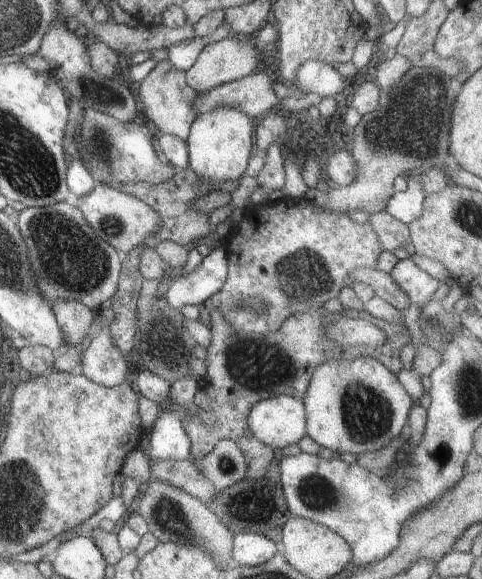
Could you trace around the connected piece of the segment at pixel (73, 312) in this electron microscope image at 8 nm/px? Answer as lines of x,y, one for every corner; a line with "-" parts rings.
69,300
51,302
51,306
67,345
83,343
94,321
92,311
82,303

